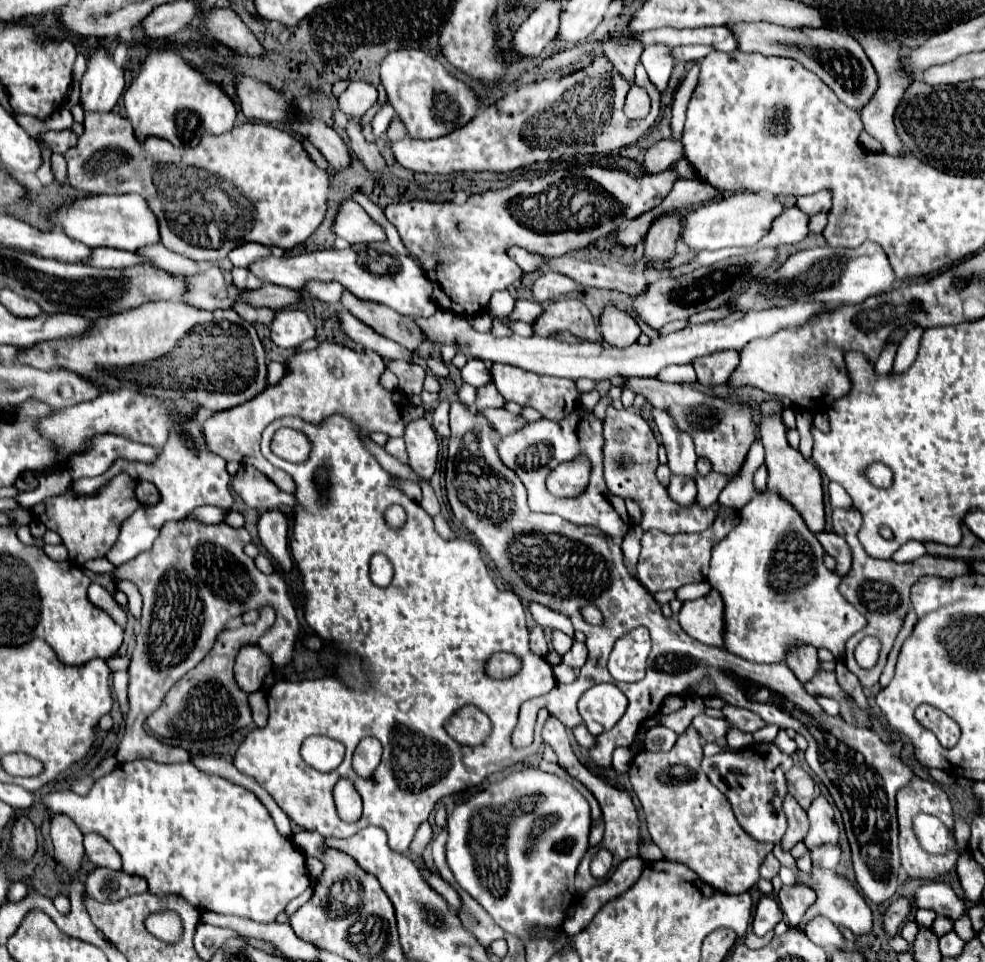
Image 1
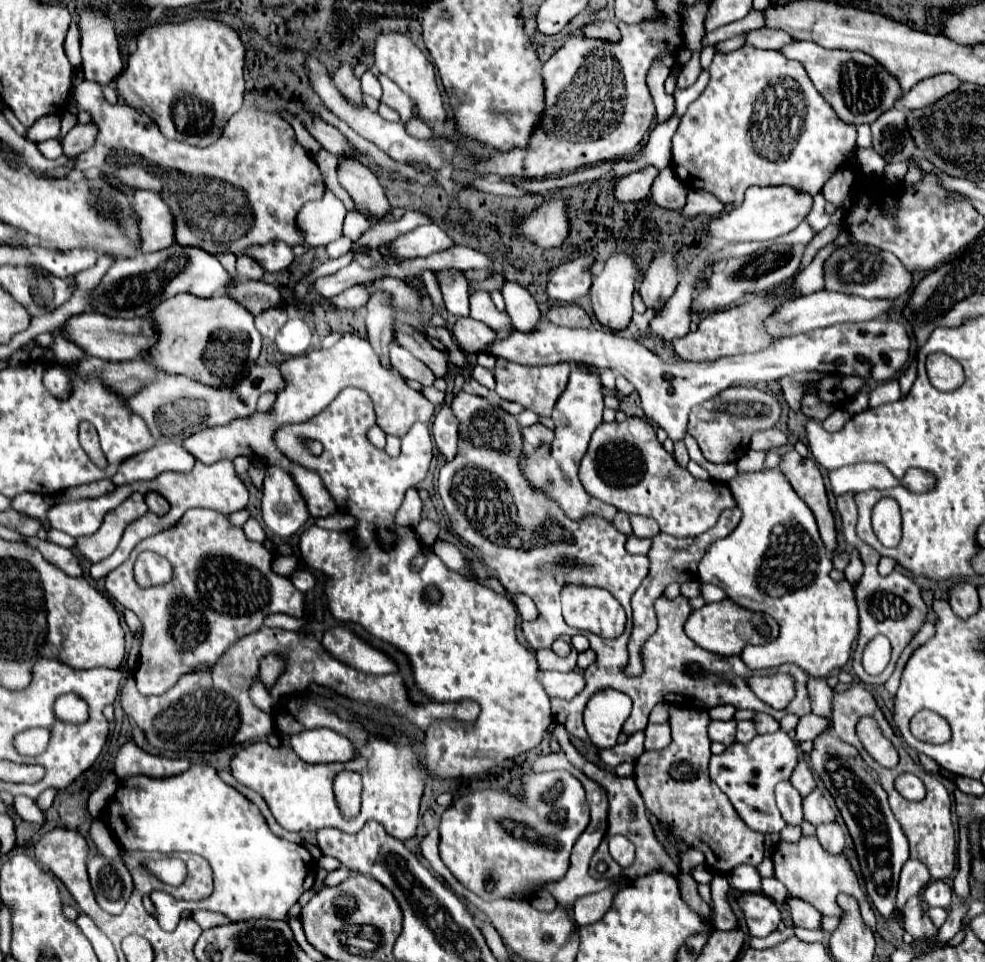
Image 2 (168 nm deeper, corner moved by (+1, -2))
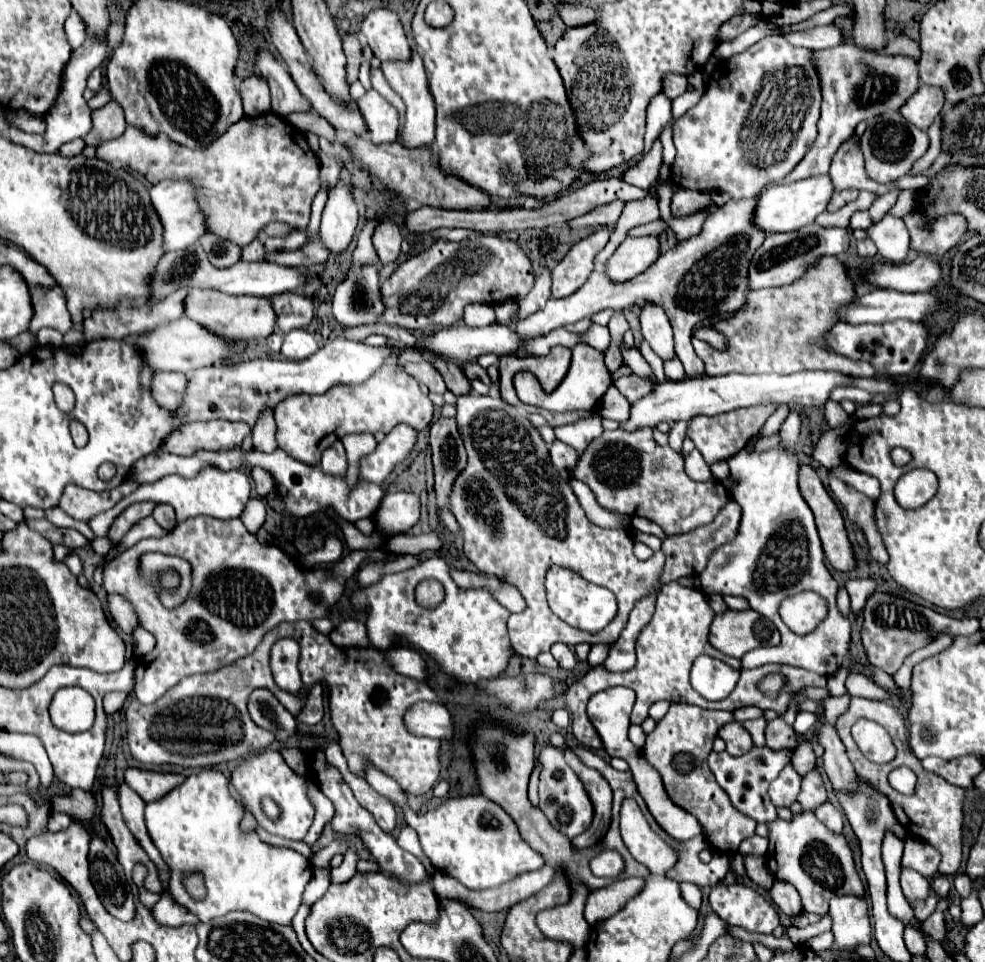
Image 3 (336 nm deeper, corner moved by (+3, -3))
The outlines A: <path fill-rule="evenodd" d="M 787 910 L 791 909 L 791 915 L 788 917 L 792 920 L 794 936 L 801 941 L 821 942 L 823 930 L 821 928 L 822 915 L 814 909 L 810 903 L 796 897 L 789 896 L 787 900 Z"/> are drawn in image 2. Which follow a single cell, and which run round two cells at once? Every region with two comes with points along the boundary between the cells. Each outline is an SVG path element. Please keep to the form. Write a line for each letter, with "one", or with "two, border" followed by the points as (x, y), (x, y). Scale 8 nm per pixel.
A: two, border (793, 925), (807, 928), (821, 930)

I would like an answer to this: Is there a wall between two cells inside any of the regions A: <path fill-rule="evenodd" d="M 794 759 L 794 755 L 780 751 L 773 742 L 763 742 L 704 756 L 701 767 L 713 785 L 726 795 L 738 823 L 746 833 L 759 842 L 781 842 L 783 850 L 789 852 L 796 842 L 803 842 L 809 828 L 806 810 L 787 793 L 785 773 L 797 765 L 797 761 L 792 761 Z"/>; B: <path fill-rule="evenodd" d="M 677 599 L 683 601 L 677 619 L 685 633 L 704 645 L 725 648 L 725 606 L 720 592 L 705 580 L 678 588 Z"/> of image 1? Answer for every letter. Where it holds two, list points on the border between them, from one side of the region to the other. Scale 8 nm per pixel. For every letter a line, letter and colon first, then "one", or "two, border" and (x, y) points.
A: two, border (787, 793), (781, 802), (787, 821), (785, 832), (780, 839), (781, 841)
B: two, border (712, 587), (703, 596), (683, 602)

